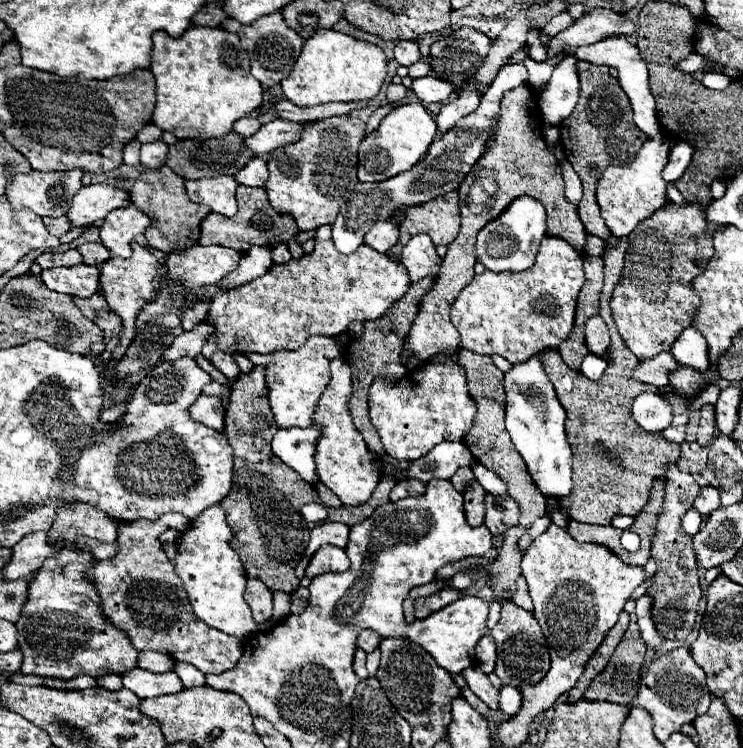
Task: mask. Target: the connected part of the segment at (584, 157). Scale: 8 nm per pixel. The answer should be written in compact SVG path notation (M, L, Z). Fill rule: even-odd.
M578 63L578 75L580 75L580 99L578 99L578 105L572 111L572 115L564 123L558 125L558 129L562 133L560 145L564 147L566 159L578 173L582 187L584 187L584 195L578 203L580 219L588 233L602 237L606 241L610 237L610 231L608 231L604 219L600 217L600 207L596 201L596 183L602 177L602 171L606 167L632 163L640 145L648 139L648 135L636 127L632 105L630 105L624 89L620 87L618 79L610 75L608 67ZM590 109L598 109L598 121L606 121L606 127L592 123Z

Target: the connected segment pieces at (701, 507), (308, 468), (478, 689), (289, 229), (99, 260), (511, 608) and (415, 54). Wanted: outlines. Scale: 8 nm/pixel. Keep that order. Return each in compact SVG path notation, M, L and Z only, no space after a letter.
M704 487L700 497L694 501L694 509L700 513L700 517L708 517L716 507L720 507L720 493L714 487Z
M280 429L272 439L272 451L292 467L308 483L318 483L316 467L312 461L312 441L316 441L316 429Z
M468 667L468 669L464 669L460 675L466 679L466 685L468 685L478 697L482 697L482 701L484 701L490 709L498 709L498 707L496 707L498 689L490 683L488 675L482 673L480 667Z
M238 185L236 201L238 201L238 213L234 217L224 217L220 213L210 213L208 217L204 217L204 221L200 223L200 239L198 239L200 245L222 245L244 253L252 245L262 245L272 249L280 243L288 243L298 233L292 217L286 217L272 209L272 205L266 199L266 191L262 187Z
M84 243L76 249L84 257L86 265L102 265L106 259L110 259L110 251L102 243Z
M512 601L504 603L502 617L496 623L496 627L490 631L490 635L494 637L498 649L494 673L502 679L504 685L512 685L520 689L524 685L536 685L546 677L550 669L550 653L542 629L530 611L514 605Z
M398 41L394 47L394 59L398 61L398 65L410 67L412 63L416 63L420 59L418 45L414 41Z

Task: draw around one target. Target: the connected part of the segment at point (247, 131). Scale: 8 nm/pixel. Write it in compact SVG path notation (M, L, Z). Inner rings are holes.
M242 117L240 121L234 123L234 133L242 135L242 137L248 137L248 135L256 133L256 129L258 129L260 125L262 125L262 123L260 123L258 119L254 119L254 117Z

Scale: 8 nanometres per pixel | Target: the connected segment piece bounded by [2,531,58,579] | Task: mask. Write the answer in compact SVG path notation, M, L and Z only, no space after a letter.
M36 531L24 537L20 543L12 547L12 559L2 571L4 579L20 579L20 577L32 577L42 563L56 555L58 547L56 543L50 543L48 533Z

